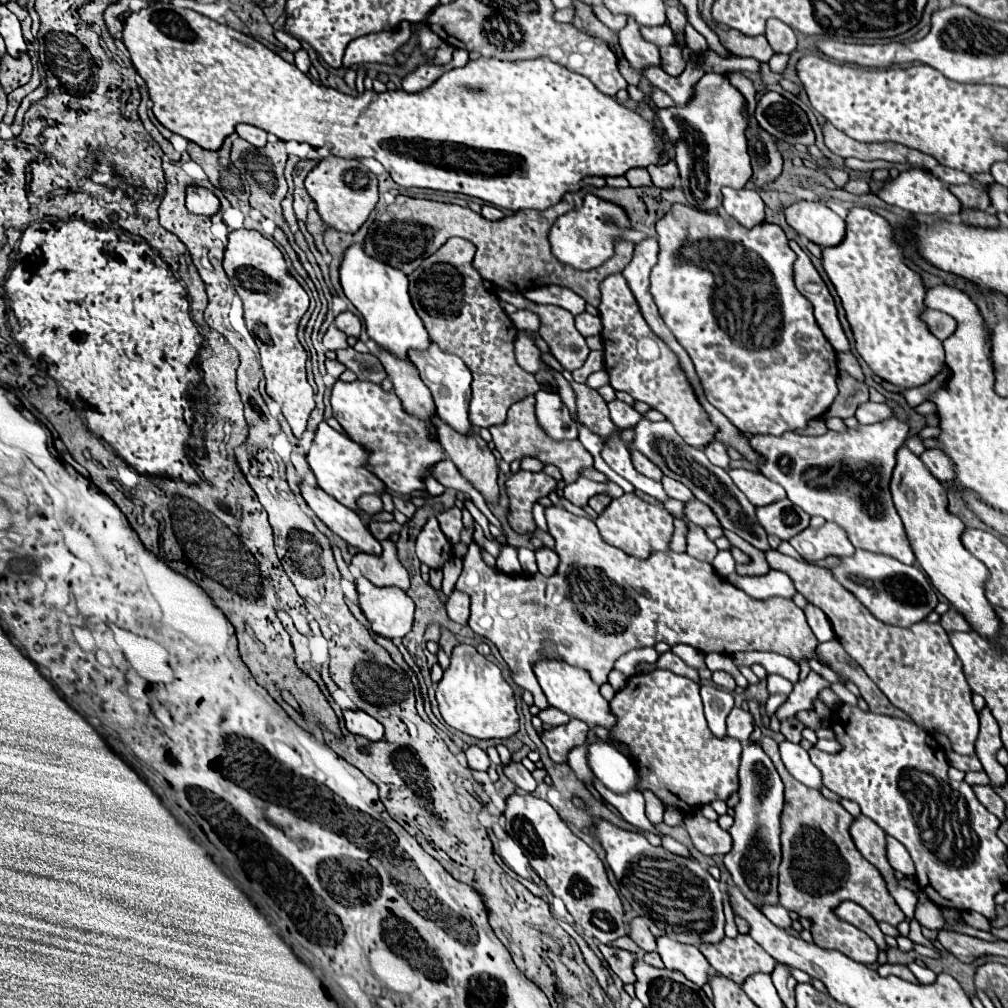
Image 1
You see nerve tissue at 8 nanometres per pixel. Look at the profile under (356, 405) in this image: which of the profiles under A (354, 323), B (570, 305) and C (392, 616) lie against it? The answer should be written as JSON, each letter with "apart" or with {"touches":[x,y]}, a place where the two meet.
{"A":"apart","B":"apart","C":"apart"}

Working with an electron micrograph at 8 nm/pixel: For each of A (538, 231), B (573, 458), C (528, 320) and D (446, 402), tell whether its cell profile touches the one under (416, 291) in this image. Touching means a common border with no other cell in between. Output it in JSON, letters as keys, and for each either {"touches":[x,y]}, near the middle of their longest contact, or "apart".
{"A":{"touches":[444,244]},"B":{"touches":[509,409]},"C":{"touches":[513,323]},"D":{"touches":[469,370]}}

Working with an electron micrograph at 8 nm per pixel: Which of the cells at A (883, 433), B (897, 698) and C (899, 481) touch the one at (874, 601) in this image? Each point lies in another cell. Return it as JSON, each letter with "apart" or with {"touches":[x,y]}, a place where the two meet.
{"A":{"touches":[885,554]},"B":{"touches":[867,608]},"C":{"touches":[926,577]}}

